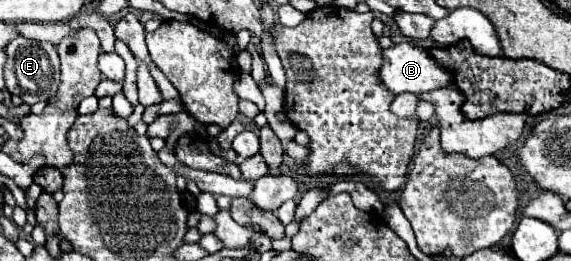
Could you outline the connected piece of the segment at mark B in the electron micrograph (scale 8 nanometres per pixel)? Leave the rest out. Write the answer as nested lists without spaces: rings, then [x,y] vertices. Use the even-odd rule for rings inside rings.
[[[399,43],[399,45],[393,45],[391,49],[383,49],[383,67],[379,71],[381,75],[381,81],[383,85],[393,91],[395,95],[399,93],[415,93],[415,95],[421,95],[421,93],[427,93],[427,91],[433,91],[433,89],[443,89],[443,87],[451,87],[453,85],[453,75],[449,75],[449,69],[445,69],[443,65],[439,65],[427,49],[421,49],[413,43]]]

